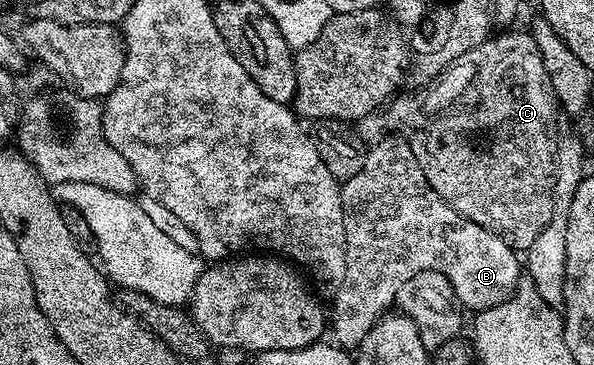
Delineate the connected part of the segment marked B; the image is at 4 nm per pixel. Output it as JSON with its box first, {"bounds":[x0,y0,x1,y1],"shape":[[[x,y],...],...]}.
{"bounds":[328,134,524,349],"shape":[[[390,134],[387,140],[380,141],[374,149],[371,147],[366,153],[360,174],[352,174],[352,178],[341,185],[341,189],[346,269],[344,282],[332,296],[334,309],[331,307],[328,312],[328,324],[332,332],[334,328],[333,339],[341,347],[357,349],[364,338],[368,338],[372,326],[376,326],[376,322],[395,307],[398,293],[405,284],[421,272],[442,272],[444,278],[452,282],[459,305],[466,310],[471,308],[474,314],[492,306],[500,306],[500,302],[518,291],[524,276],[519,253],[508,247],[496,234],[484,230],[484,226],[464,218],[452,210],[452,206],[444,203],[440,194],[432,190],[428,178],[424,178],[424,170],[420,170],[420,162],[416,162],[416,154],[412,154],[406,140]]]}

